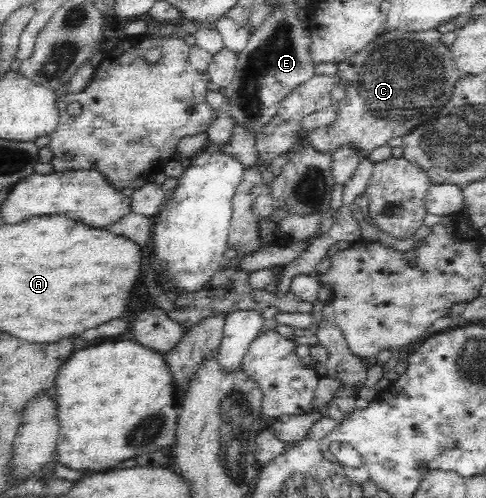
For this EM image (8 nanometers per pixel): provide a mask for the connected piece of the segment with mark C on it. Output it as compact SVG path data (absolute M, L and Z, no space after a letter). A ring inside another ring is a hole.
M437 29L424 32L388 30L354 56L337 62L336 76L346 82L344 98L336 103L335 119L326 130L320 125L305 133L305 144L322 154L334 154L339 148L351 147L362 159L368 159L374 148L384 146L390 138L404 137L422 124L432 122L452 98L456 82L464 76L453 61L449 48L441 42L441 35Z

